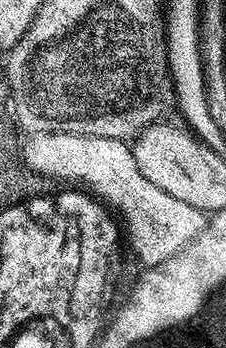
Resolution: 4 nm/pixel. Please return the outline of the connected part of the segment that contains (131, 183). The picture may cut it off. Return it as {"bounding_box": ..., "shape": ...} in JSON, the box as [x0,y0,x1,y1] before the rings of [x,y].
{"bounding_box":[21,130,208,268],"shape":[[[46,130],[40,132],[40,136],[32,135],[22,145],[21,156],[26,167],[43,178],[52,176],[55,180],[76,180],[76,185],[90,190],[104,205],[110,206],[119,216],[123,215],[121,220],[125,225],[126,235],[127,232],[131,235],[131,248],[135,251],[136,258],[140,260],[140,262],[138,261],[140,265],[156,268],[161,262],[177,255],[184,246],[193,243],[207,227],[208,217],[201,210],[179,201],[178,198],[173,198],[173,194],[165,194],[165,190],[161,190],[161,186],[153,186],[153,182],[149,182],[149,178],[145,178],[145,174],[141,174],[141,170],[137,170],[137,158],[128,141],[97,138],[85,134],[69,134],[68,132],[48,132]]]}

